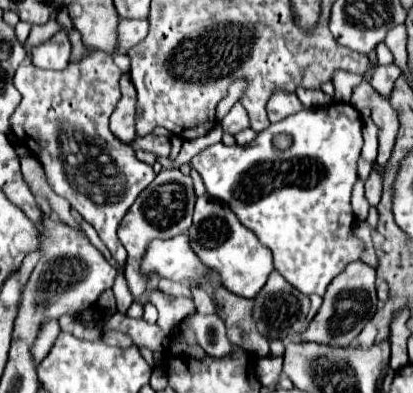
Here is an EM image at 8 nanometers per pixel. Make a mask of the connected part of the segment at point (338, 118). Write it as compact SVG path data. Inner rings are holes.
M332 103L332 105L322 107L322 109L302 109L302 111L290 115L290 117L278 121L278 123L272 123L268 129L260 131L258 137L256 137L252 143L248 143L248 145L244 145L244 147L242 147L242 145L226 147L224 143L210 145L210 147L206 147L202 153L198 153L198 155L192 159L192 167L202 175L208 195L212 195L212 197L216 197L216 199L228 203L230 209L232 209L232 211L238 215L238 219L242 221L242 225L250 227L250 229L256 233L256 237L272 251L276 271L278 271L292 287L296 287L298 291L302 291L302 293L306 293L306 295L310 295L310 293L324 295L328 283L330 283L350 261L356 261L356 259L362 255L362 251L364 251L362 243L352 235L354 213L352 213L352 209L350 209L352 187L354 187L354 183L358 181L358 163L356 163L356 161L358 161L358 157L360 157L360 149L362 149L362 117L360 117L360 113L358 113L352 105L348 105L348 103ZM276 133L290 133L290 135L294 137L294 145L292 145L288 151L276 151L276 149L272 147L272 137L274 137Z

